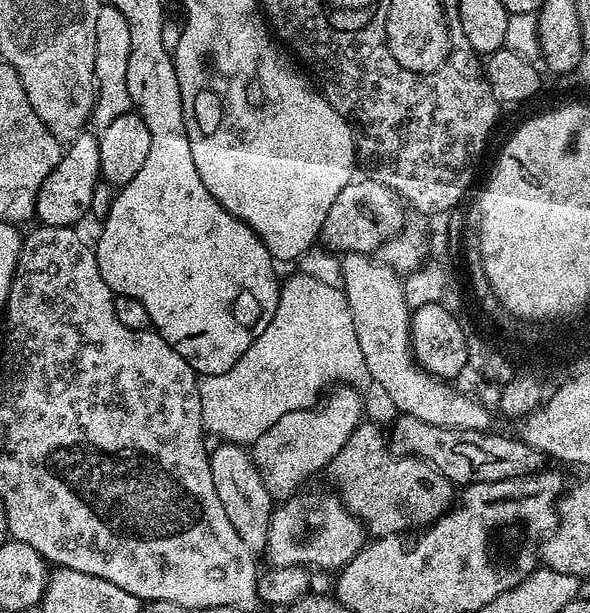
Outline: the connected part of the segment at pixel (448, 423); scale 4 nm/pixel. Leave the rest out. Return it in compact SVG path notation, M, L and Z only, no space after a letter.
M347 254L342 258L341 289L345 290L352 308L352 320L356 324L360 352L364 352L369 381L374 381L390 397L398 414L416 416L416 420L424 420L424 424L436 424L440 428L485 431L488 407L483 402L463 394L449 381L426 373L414 361L410 349L412 309L405 303L403 279L399 271L387 266L385 261L374 260L365 254Z

